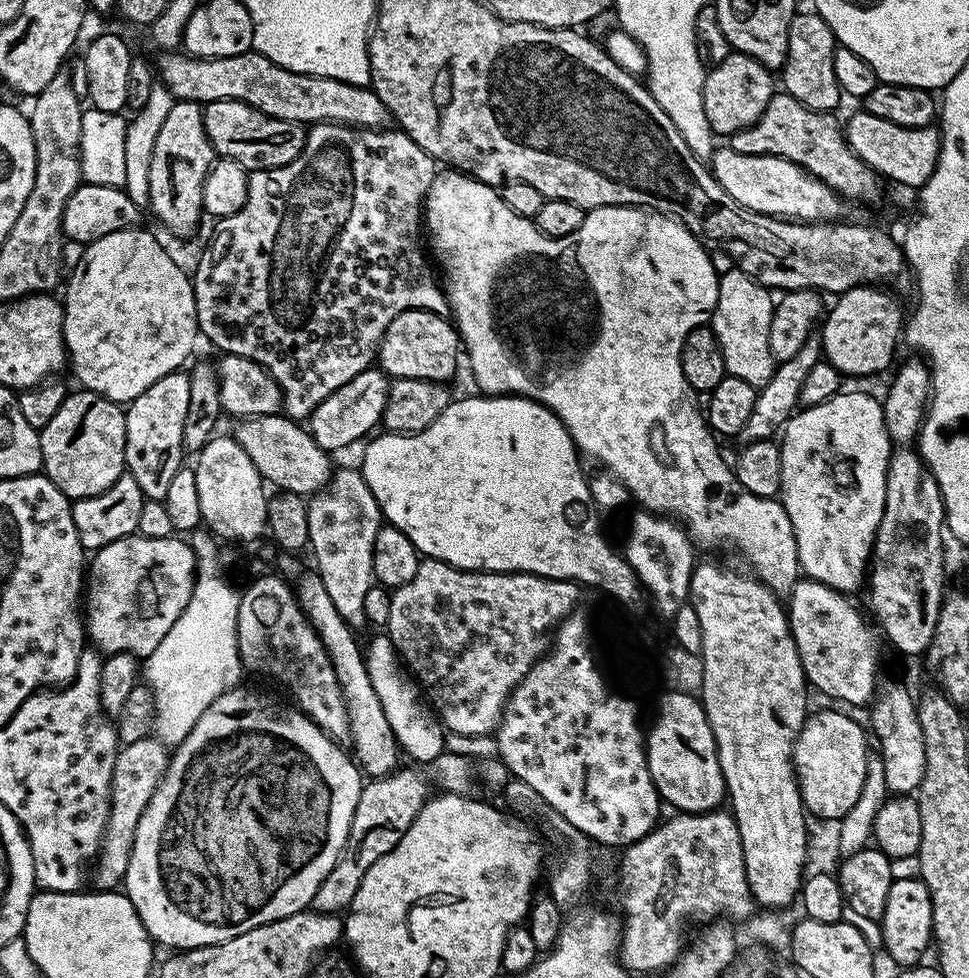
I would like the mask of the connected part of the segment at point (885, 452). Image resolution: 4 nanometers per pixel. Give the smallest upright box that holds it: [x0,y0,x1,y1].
[778,390,894,594]

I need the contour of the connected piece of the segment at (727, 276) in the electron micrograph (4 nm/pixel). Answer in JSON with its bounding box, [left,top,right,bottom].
[710,267,776,390]

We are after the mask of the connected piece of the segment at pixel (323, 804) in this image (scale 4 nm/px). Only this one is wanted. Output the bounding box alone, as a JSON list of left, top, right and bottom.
[122,686,362,950]

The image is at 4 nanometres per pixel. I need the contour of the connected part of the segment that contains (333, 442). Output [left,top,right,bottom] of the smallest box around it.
[306,367,389,454]

